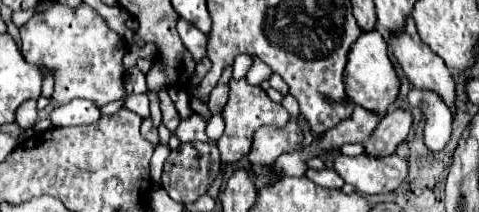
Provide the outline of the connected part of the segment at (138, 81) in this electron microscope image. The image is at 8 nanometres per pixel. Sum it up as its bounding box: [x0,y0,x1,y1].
[126,68,146,94]

